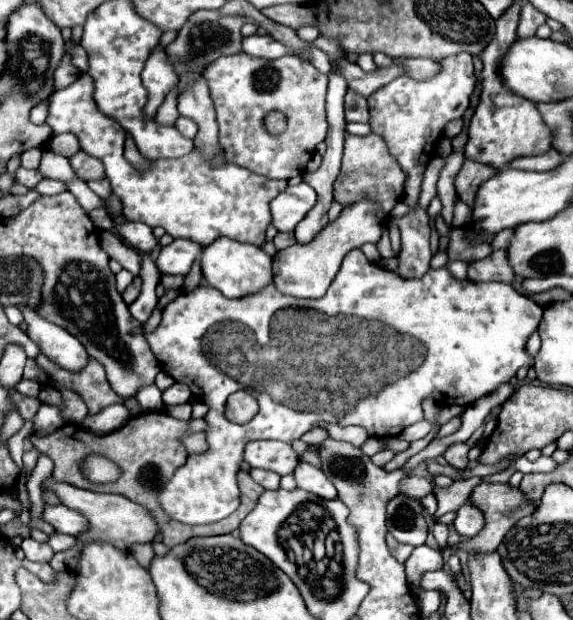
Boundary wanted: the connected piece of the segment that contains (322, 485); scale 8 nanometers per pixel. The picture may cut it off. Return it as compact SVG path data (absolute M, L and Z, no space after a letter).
M300 462L294 470L294 476L296 476L298 488L302 488L310 494L318 494L320 498L326 498L326 500L336 498L336 488L332 486L328 476L320 468L316 468L308 462Z

